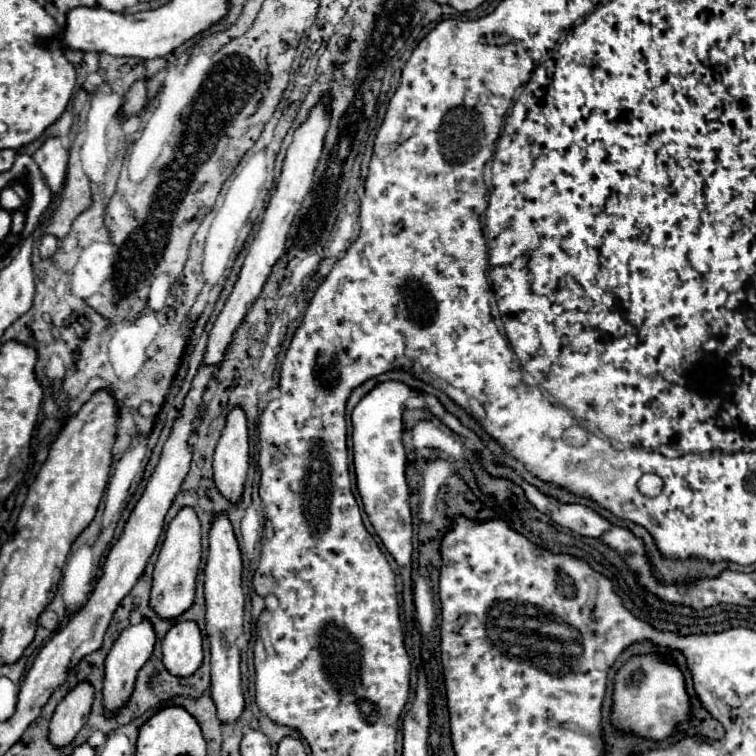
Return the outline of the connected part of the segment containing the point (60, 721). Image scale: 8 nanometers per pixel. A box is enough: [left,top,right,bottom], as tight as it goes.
[49,683,93,749]

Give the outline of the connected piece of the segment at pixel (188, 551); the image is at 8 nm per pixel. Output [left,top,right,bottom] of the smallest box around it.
[149,507,201,619]

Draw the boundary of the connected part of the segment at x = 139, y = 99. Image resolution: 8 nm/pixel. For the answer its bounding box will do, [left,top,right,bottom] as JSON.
[123,79,147,117]

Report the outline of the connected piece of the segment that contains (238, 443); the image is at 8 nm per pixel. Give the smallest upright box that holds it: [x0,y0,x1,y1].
[213,407,249,503]

